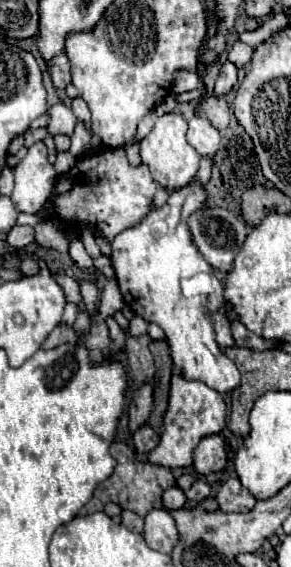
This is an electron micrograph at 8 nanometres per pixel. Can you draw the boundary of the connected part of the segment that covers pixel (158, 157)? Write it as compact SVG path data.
M165 114L157 118L151 134L141 140L141 162L147 164L151 176L155 182L159 182L167 190L179 190L193 182L197 170L199 170L199 154L195 148L185 140L187 122L179 114Z

